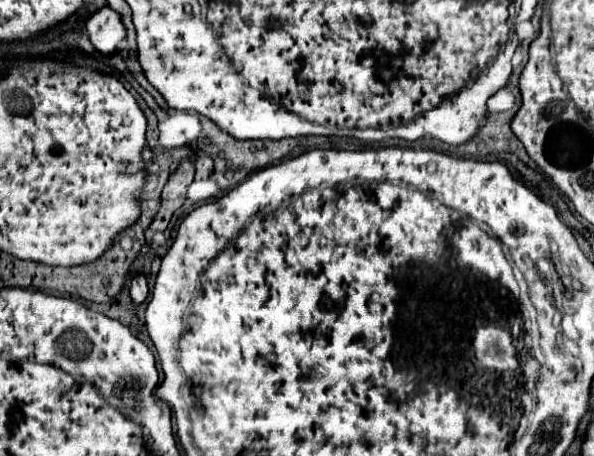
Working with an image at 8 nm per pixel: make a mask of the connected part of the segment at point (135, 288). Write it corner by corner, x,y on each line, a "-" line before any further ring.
136,275
130,281
130,297
134,303
142,303
148,297
148,281
144,275

